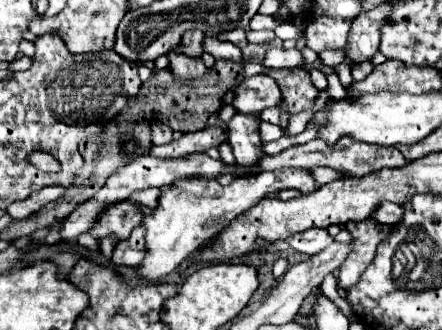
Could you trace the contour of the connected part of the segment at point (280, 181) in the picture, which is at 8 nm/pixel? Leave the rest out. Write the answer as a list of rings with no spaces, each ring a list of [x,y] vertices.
[[[280,169],[272,173],[258,173],[244,179],[234,179],[230,185],[220,185],[218,181],[176,181],[172,189],[166,189],[160,197],[158,209],[144,219],[144,241],[146,257],[136,269],[136,275],[144,281],[156,283],[158,279],[172,273],[186,257],[196,253],[208,239],[212,239],[220,229],[228,227],[240,213],[258,205],[270,193],[282,189],[298,189],[308,194],[316,191],[316,181],[308,169]]]

